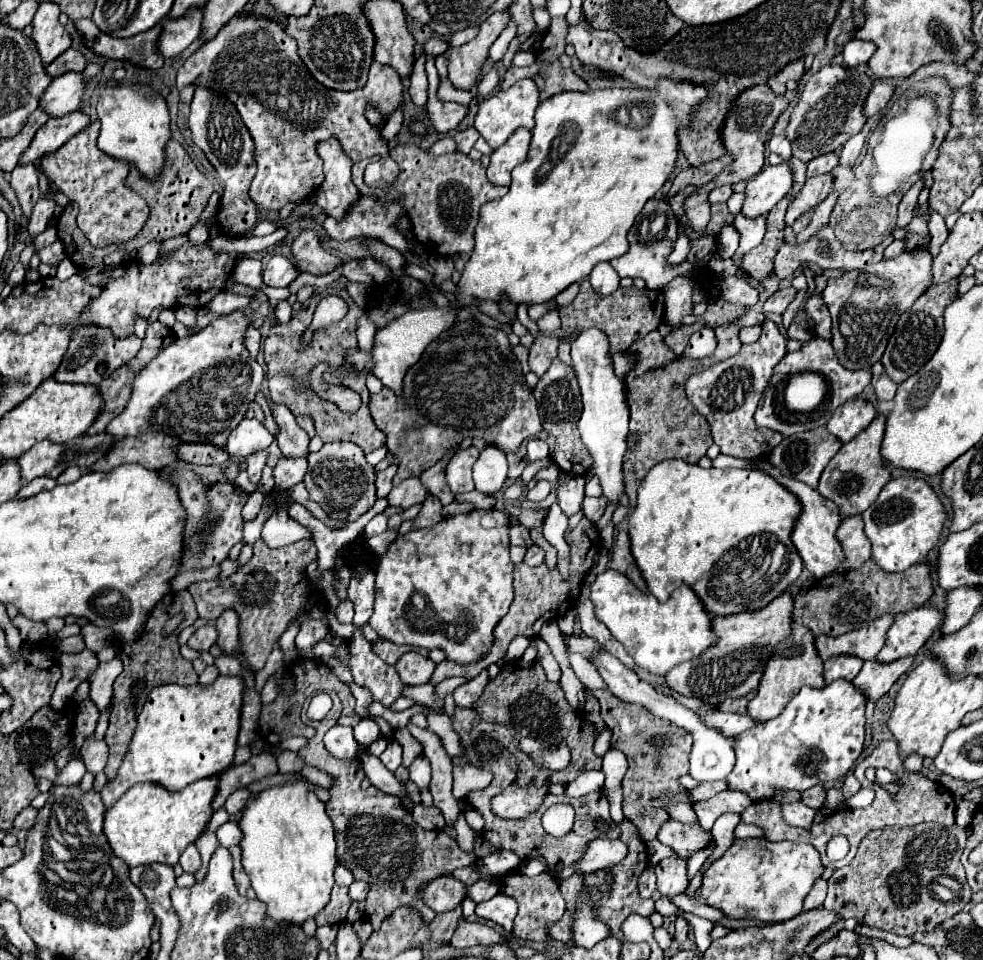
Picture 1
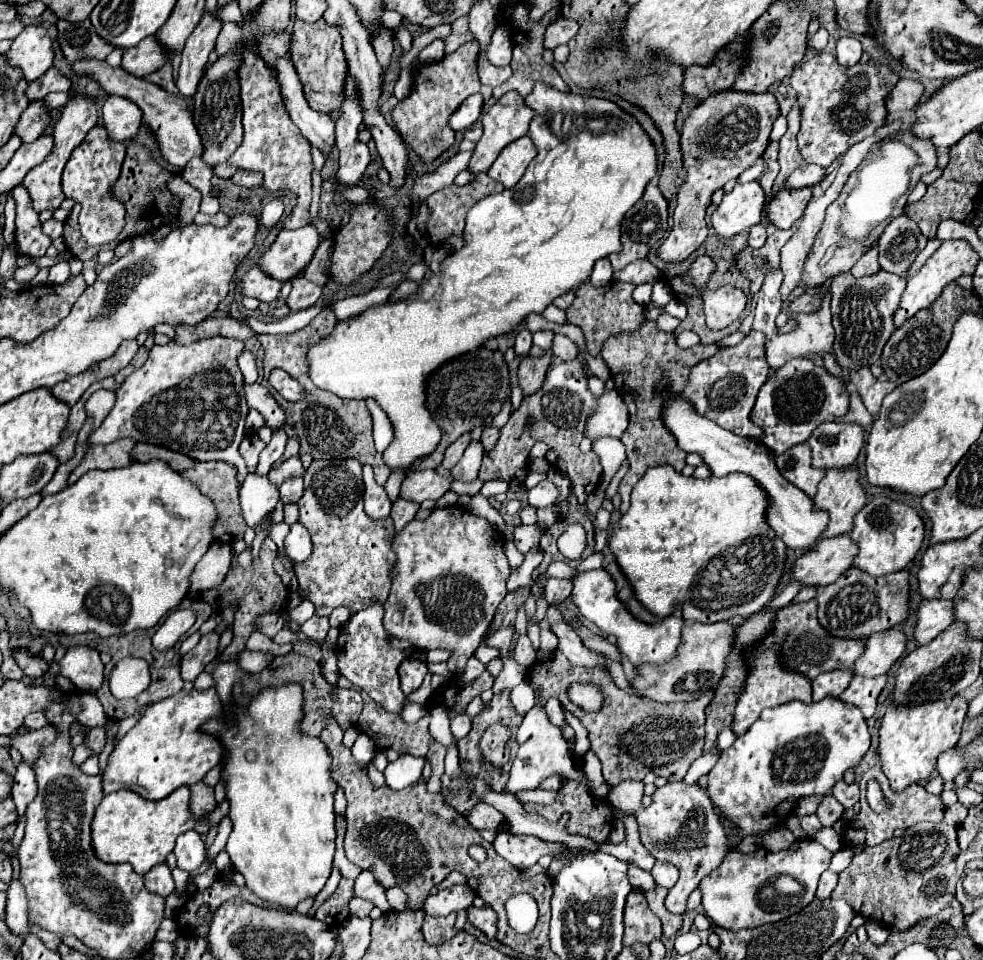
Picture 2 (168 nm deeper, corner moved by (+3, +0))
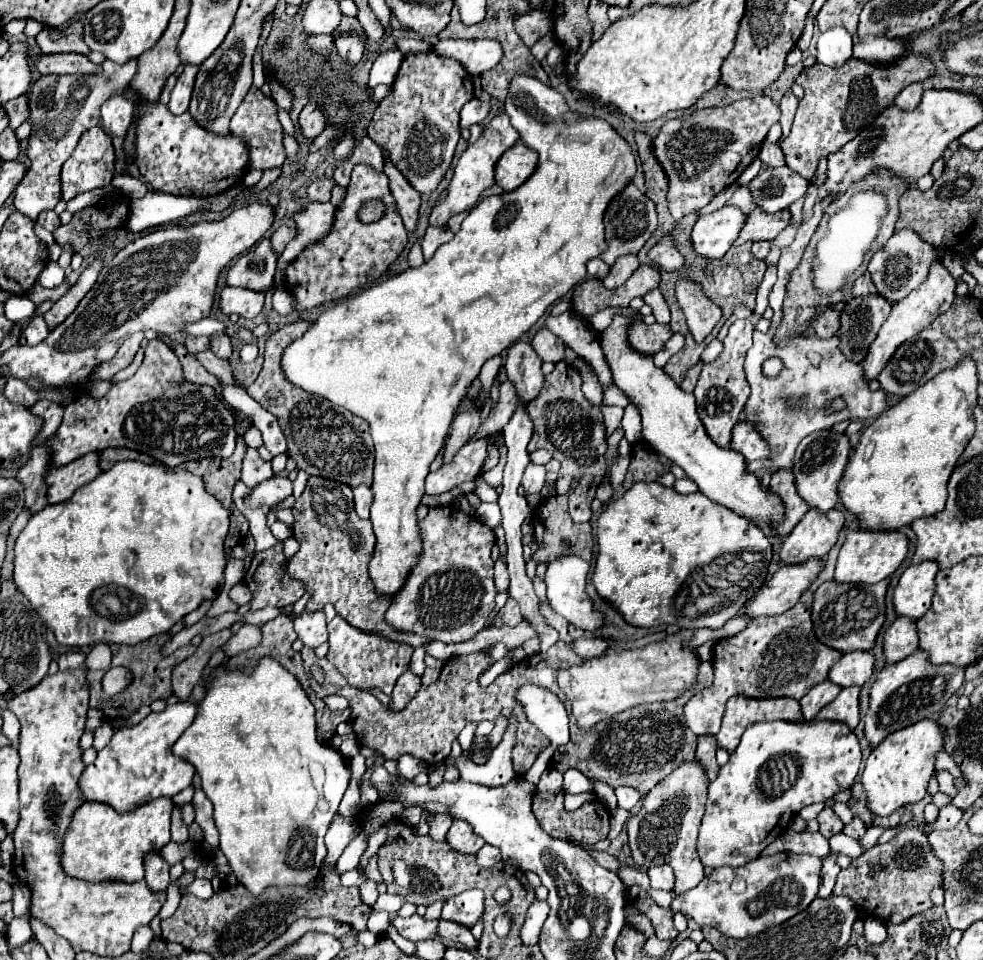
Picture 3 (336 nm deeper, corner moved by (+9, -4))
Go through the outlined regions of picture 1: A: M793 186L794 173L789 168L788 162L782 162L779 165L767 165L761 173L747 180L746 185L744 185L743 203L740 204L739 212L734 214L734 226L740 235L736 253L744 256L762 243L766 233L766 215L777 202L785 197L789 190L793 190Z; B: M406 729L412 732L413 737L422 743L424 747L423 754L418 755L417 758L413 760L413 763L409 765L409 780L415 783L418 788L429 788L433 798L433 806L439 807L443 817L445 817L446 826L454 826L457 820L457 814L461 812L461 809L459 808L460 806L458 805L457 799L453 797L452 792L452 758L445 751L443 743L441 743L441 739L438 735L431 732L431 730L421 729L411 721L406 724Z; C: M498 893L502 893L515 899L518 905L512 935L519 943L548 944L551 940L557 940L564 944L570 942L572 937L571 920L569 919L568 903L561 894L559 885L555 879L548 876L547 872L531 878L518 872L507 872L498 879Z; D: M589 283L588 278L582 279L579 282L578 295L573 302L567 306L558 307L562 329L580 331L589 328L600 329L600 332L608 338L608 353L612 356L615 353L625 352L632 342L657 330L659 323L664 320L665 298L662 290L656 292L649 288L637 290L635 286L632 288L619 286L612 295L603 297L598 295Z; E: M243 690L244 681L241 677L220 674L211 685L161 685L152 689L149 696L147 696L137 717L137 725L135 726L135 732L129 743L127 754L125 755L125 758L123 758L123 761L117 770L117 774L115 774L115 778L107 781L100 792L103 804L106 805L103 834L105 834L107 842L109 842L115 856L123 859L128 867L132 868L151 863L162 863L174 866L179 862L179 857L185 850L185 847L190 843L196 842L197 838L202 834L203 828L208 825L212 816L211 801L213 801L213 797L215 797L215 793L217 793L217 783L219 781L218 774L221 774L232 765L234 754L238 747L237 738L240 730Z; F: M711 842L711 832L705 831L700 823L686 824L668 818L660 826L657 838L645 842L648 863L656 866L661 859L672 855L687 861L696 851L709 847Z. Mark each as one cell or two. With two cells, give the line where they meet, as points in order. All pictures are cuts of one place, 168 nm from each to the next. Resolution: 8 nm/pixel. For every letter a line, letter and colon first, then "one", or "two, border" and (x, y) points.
A: two, border (737, 213), (749, 219), (762, 215), (765, 216)
B: two, border (423, 753), (429, 761), (431, 770), (428, 786)
C: two, border (567, 910), (556, 923), (552, 923), (547, 928), (549, 934), (554, 939)
D: one
E: two, border (217, 776), (199, 778), (174, 791), (146, 781), (136, 782), (110, 807), (106, 808)
F: two, border (655, 838), (666, 844), (676, 854)

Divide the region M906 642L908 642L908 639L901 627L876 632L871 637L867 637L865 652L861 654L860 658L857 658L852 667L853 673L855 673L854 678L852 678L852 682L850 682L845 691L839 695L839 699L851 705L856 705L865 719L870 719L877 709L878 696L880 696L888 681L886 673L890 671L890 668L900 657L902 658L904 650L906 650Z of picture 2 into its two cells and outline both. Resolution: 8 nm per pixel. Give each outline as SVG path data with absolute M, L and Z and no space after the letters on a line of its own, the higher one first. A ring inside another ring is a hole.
M901 627L876 632L867 637L865 652L857 658L852 670L855 675L877 677L888 673L902 658L908 639Z
M854 674L852 682L839 695L839 699L856 705L865 719L870 719L875 714L878 696L882 693L887 681L888 675L886 674L871 678Z

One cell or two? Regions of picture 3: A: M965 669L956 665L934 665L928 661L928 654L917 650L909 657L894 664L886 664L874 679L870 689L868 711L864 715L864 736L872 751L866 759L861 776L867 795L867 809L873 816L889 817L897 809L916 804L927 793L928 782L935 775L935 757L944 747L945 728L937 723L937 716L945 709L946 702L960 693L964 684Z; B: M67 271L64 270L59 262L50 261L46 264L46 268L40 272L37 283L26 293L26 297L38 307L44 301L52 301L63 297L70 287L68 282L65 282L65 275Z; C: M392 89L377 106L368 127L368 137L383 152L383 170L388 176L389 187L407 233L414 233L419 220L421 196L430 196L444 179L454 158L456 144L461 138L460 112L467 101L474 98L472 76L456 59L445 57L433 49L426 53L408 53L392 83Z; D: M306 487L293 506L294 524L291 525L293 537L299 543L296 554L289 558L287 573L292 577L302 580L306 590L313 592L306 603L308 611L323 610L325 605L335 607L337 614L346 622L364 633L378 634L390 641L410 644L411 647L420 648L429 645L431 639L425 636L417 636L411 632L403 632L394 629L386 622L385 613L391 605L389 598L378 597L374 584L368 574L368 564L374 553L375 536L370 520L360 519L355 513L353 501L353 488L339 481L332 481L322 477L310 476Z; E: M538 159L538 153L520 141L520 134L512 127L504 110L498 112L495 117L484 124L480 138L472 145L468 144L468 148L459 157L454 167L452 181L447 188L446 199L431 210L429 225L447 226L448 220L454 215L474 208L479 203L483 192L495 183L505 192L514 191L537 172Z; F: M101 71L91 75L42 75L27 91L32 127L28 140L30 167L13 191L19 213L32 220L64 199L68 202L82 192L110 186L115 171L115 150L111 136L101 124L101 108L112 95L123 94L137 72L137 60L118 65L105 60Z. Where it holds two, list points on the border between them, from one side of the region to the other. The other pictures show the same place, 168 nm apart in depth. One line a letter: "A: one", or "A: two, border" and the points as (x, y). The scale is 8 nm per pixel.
A: two, border (935, 719), (923, 718), (899, 730), (895, 730), (872, 749)
B: two, border (64, 282), (53, 288), (46, 288), (37, 283)
C: two, border (384, 155), (402, 174), (405, 180), (421, 195)
D: one
E: two, border (519, 141), (512, 145), (498, 159), (494, 169), (495, 182)
F: two, border (97, 126), (90, 127), (79, 138), (69, 157), (61, 165), (60, 192), (62, 198)

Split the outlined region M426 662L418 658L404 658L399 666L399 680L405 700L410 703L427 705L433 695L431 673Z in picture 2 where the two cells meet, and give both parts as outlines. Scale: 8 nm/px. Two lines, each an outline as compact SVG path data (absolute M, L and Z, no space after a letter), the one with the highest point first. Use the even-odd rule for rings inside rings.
M404 658L399 666L399 680L402 692L405 696L417 691L421 687L427 673L429 673L426 662L418 658Z
M429 672L427 673L427 676L422 682L421 687L419 687L417 691L408 694L408 696L405 696L405 700L408 700L408 702L410 703L427 705L427 702L431 700L431 697L433 695L433 689L431 689L430 679L431 679L431 673Z

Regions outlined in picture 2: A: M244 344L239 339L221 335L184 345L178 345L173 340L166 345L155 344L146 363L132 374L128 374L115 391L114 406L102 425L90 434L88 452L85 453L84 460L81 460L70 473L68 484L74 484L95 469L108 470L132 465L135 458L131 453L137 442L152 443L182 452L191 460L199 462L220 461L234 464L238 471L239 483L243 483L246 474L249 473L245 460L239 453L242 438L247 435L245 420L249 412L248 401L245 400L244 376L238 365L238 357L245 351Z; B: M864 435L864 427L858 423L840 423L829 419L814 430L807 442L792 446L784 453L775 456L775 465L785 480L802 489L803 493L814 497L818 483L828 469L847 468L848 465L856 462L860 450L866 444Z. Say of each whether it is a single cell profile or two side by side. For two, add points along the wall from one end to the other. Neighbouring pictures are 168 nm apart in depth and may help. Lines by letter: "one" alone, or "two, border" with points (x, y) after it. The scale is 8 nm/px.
A: two, border (136, 442), (128, 436), (106, 444), (89, 444)
B: two, border (807, 441), (811, 462), (816, 467), (827, 469)

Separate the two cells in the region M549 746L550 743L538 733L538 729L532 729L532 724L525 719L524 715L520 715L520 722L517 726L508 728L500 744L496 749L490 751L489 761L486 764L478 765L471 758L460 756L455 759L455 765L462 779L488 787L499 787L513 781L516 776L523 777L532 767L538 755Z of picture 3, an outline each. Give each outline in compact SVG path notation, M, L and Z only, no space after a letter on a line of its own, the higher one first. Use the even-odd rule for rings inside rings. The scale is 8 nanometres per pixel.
M520 715L520 722L513 728L515 730L515 742L511 751L513 769L516 776L523 777L550 743L538 733L538 729L532 729L532 724L524 715Z
M508 728L500 744L490 751L489 761L486 764L478 765L466 756L458 757L455 759L455 765L460 777L468 782L488 787L499 787L513 781L516 777L511 757L513 742L515 742L515 730Z

